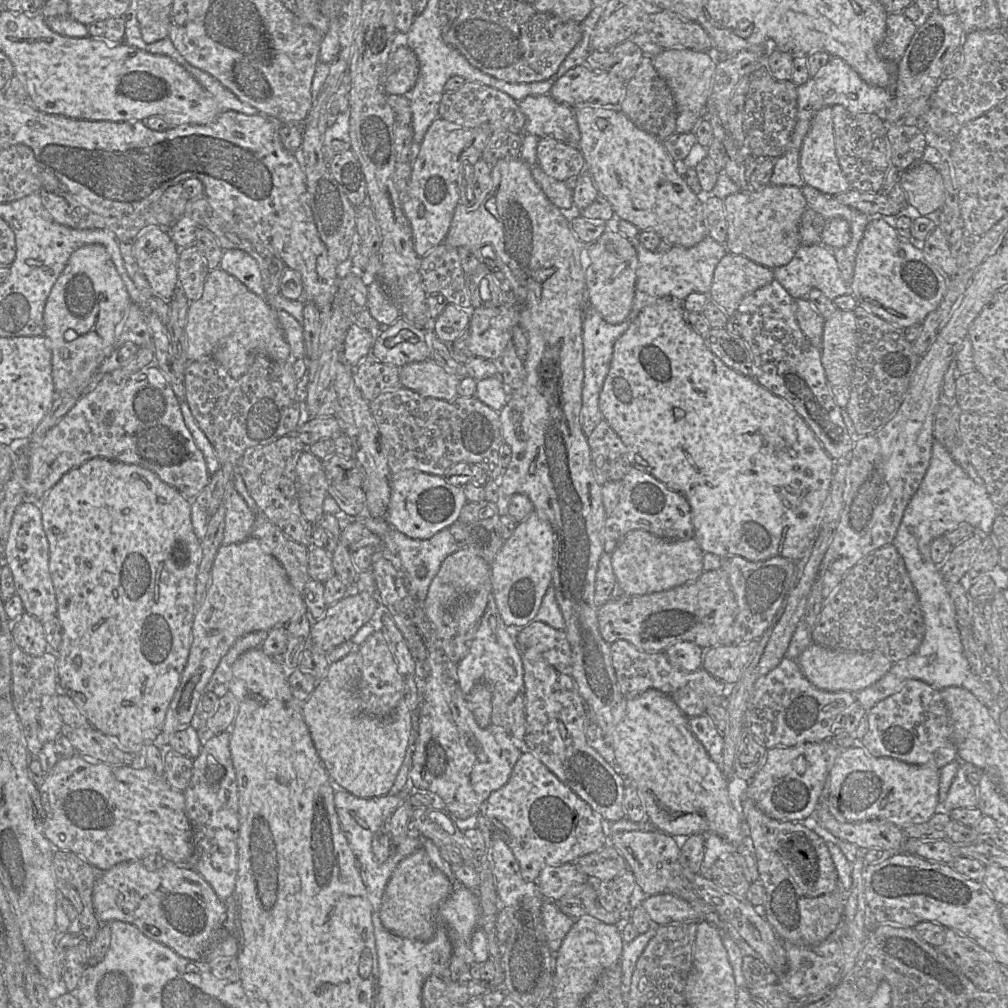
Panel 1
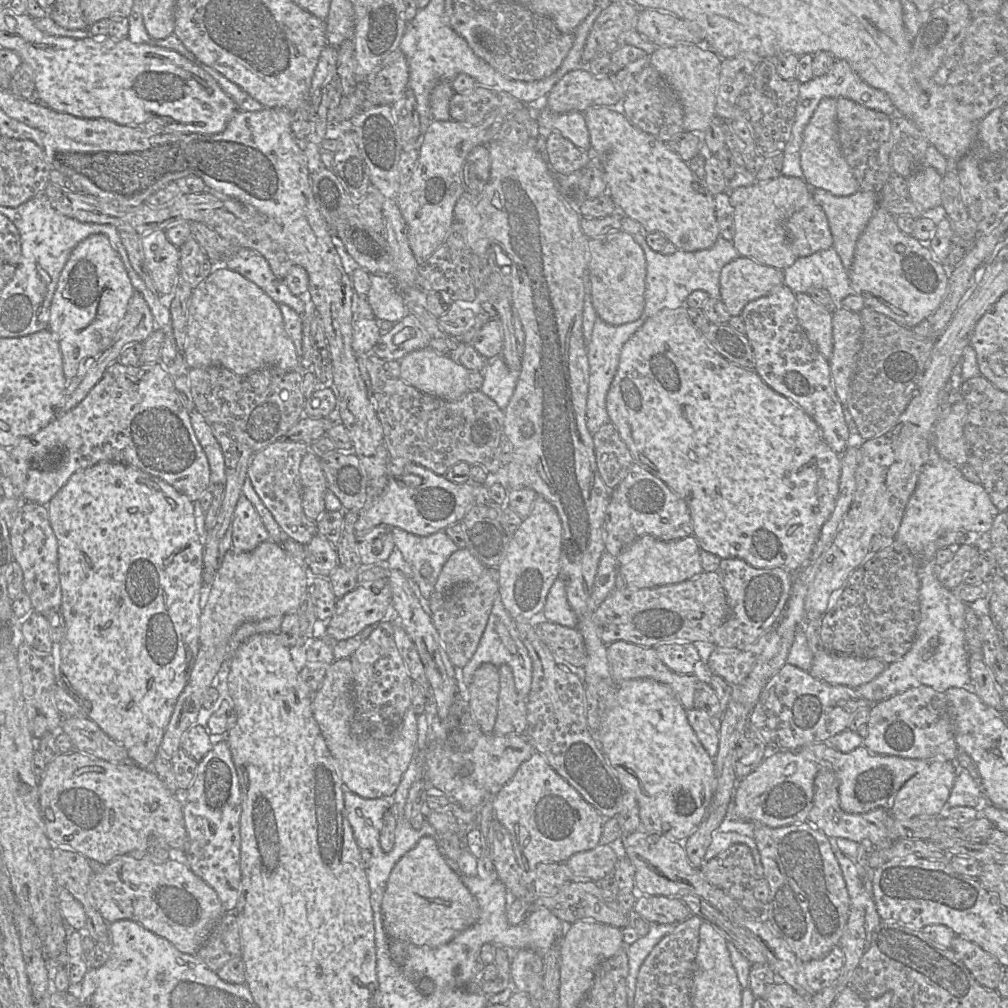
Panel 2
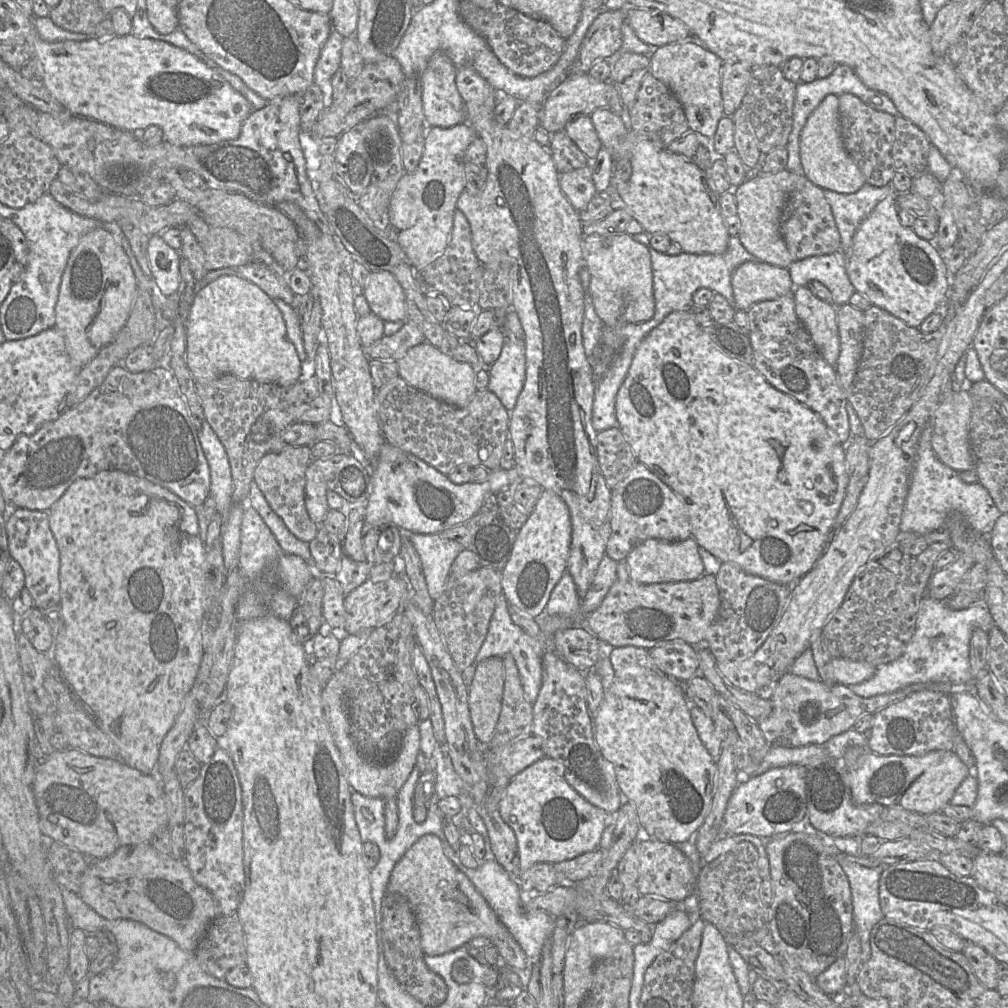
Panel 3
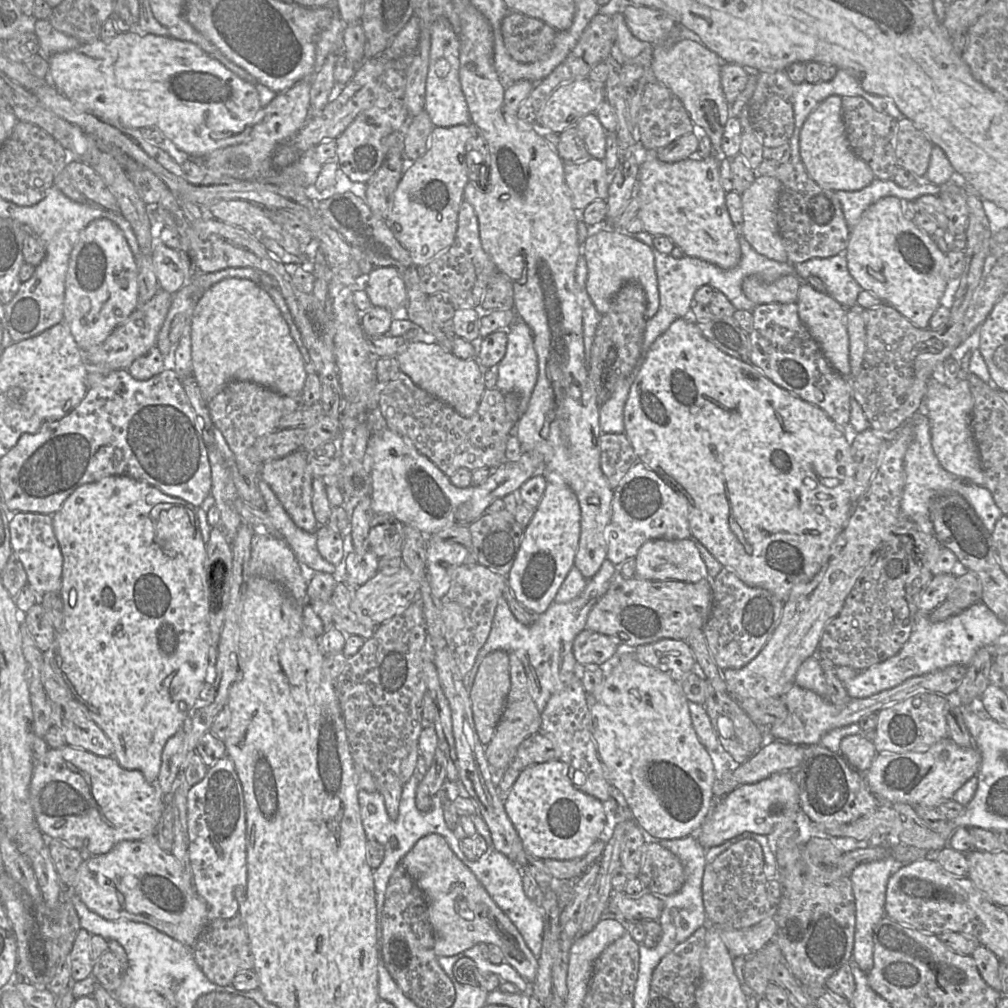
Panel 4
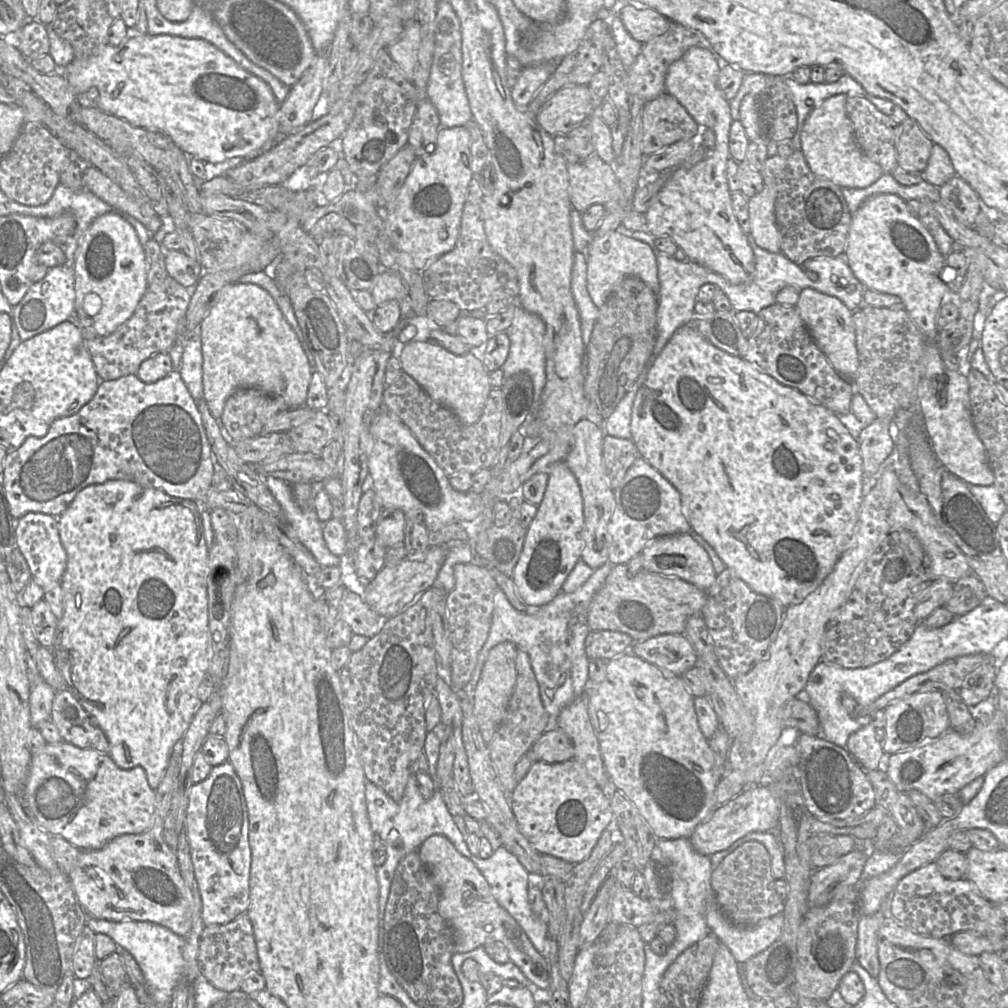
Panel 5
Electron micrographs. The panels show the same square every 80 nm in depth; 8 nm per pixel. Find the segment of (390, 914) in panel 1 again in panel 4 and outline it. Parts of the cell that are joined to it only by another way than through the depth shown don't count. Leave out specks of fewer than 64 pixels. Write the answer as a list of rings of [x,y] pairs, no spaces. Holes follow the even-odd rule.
[[[428,834],[420,838],[403,857],[401,864],[426,897],[429,921],[435,935],[438,957],[454,956],[485,943],[498,946],[505,963],[511,965],[530,985],[536,978],[538,960],[521,933],[491,899],[471,870],[453,853],[444,837]]]

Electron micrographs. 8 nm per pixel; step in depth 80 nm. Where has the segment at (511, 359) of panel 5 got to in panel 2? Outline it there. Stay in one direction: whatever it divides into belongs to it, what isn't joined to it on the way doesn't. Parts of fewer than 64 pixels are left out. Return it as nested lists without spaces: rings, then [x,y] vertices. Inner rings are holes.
[[[500,355],[493,360],[488,360],[482,373],[483,384],[480,391],[504,411],[515,391],[520,372],[511,371]]]

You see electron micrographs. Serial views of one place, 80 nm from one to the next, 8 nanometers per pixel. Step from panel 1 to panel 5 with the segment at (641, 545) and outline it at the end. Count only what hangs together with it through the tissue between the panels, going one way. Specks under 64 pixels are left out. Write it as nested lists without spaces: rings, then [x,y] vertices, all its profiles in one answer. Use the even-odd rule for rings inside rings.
[[[689,533],[657,538],[642,550],[641,555],[643,570],[680,578],[706,592],[717,577],[706,550]]]

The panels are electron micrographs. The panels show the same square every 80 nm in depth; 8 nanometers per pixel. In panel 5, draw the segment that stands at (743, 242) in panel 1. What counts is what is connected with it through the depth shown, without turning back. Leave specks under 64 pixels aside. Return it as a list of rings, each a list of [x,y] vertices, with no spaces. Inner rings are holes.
[[[768,185],[748,199],[750,233],[755,243],[772,253],[780,253],[780,234],[775,213],[776,194]]]

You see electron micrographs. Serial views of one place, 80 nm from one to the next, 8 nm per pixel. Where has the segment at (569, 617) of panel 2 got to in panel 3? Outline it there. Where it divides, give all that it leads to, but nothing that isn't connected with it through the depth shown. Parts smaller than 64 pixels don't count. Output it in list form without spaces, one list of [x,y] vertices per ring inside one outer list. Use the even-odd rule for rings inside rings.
[[[565,571],[551,591],[545,607],[545,613],[578,618],[578,624],[582,626],[584,621],[580,615],[581,599],[571,574]]]

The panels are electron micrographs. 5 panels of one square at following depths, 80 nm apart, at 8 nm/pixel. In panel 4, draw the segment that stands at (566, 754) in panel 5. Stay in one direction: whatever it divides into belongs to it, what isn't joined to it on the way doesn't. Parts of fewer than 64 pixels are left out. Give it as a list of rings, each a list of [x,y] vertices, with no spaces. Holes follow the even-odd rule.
[[[537,732],[519,745],[516,757],[510,767],[523,770],[532,764],[552,760],[559,760],[555,745],[542,732]]]

